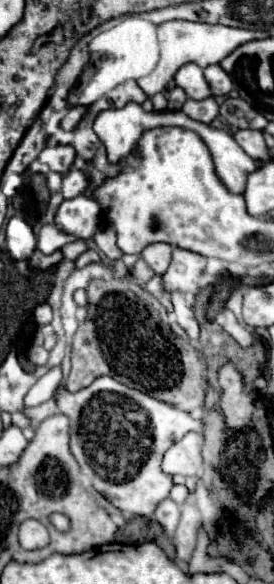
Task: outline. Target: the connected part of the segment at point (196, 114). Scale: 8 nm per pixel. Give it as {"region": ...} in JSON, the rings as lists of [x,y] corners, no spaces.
{"region":[[[209,96],[209,98],[203,98],[203,100],[187,100],[185,106],[183,106],[183,112],[193,120],[209,124],[213,118],[217,118],[219,106],[217,106],[215,98]]]}

